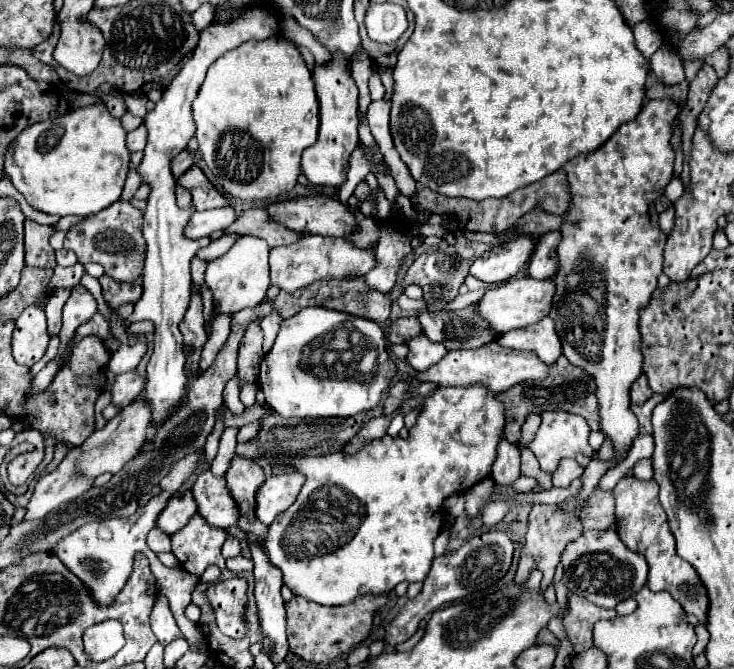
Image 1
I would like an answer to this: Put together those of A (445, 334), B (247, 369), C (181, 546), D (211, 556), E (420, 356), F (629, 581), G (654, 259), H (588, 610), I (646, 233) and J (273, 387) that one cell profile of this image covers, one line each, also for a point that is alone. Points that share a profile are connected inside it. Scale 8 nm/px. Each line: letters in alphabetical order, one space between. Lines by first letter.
A
B
C D
E
F
G I
H
J

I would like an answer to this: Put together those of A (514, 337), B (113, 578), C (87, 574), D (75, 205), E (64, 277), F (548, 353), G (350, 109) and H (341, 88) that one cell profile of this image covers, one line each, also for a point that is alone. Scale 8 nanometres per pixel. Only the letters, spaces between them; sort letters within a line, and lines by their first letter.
A F
B C
D
E
G H

